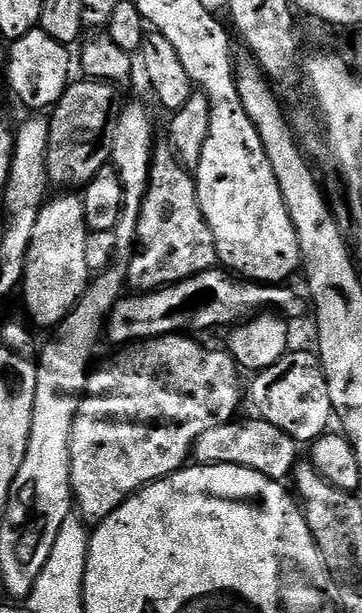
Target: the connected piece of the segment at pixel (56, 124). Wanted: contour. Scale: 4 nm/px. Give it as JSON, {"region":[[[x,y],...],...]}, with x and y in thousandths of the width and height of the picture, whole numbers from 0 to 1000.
{"region":[[[215,131],[193,134],[133,192],[133,292],[149,307],[169,305],[157,308],[180,312],[235,307],[282,274],[298,271],[312,251],[304,210],[320,176],[320,140],[279,131]]]}

